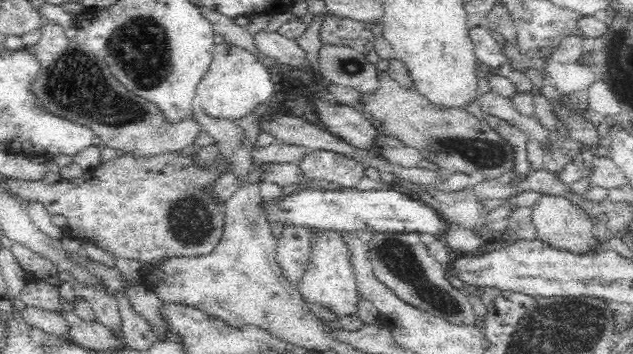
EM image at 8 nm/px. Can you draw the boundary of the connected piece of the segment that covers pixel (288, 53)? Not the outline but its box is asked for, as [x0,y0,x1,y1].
[255,30,313,70]

